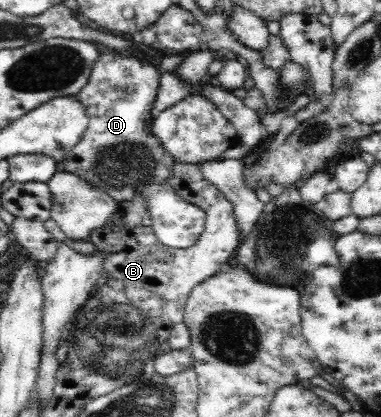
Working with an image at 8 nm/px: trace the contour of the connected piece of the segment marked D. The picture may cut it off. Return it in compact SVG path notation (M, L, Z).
M121 52L100 54L92 67L89 81L77 94L85 106L88 126L81 142L69 151L63 161L64 171L102 187L118 203L133 201L135 194L142 193L155 237L167 247L187 249L203 233L206 214L169 188L167 179L175 160L148 131L153 119L151 105L159 89L161 74L157 63L152 60L123 56Z

